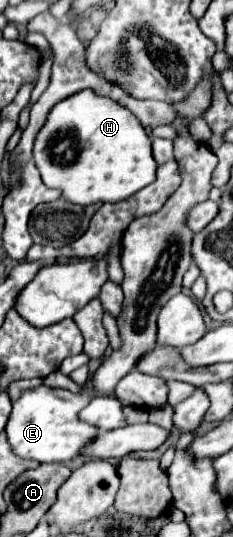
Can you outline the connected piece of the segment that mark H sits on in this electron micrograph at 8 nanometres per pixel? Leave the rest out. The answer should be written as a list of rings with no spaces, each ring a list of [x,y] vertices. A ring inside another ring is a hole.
[[[82,90],[52,108],[34,142],[34,160],[48,188],[60,188],[72,204],[120,202],[156,180],[152,140],[140,120],[124,106]],[[56,146],[68,146],[66,160],[56,156]]]

